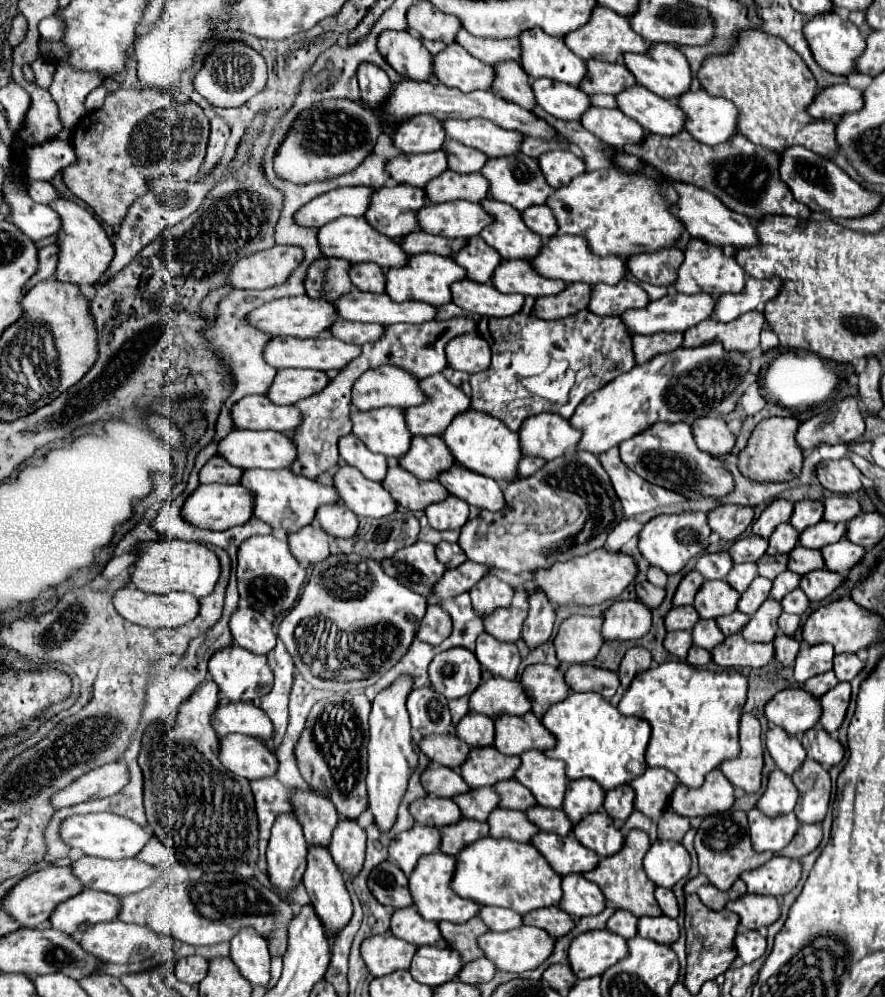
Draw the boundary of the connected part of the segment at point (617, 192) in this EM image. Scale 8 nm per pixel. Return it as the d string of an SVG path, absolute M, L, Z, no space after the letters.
M607 169L605 175L589 171L575 177L569 185L559 187L547 199L547 205L557 219L559 233L585 237L595 255L617 255L627 259L635 253L671 247L685 231L681 221L667 211L663 189L671 187L655 183L643 175L623 173L619 169Z

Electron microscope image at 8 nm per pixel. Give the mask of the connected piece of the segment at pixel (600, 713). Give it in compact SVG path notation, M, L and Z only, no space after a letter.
M571 693L567 699L549 707L541 721L557 739L557 745L543 753L551 759L565 761L569 779L591 777L609 791L617 785L629 784L646 769L643 755L651 733L649 723L639 717L621 715L599 693Z

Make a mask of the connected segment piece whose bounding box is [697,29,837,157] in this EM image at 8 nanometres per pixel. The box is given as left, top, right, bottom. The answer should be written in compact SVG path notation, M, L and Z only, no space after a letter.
M743 29L735 35L727 55L713 55L703 61L697 79L707 93L725 97L737 107L737 133L749 141L775 153L781 153L789 145L803 145L823 157L831 157L837 151L835 123L813 119L805 109L819 91L817 81L803 59L781 37L773 37L761 29Z

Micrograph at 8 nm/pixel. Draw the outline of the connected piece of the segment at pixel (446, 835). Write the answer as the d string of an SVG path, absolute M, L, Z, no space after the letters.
M459 819L457 823L445 825L439 831L441 831L439 849L447 855L457 855L465 845L469 845L481 837L487 837L489 825L473 821L473 819Z

